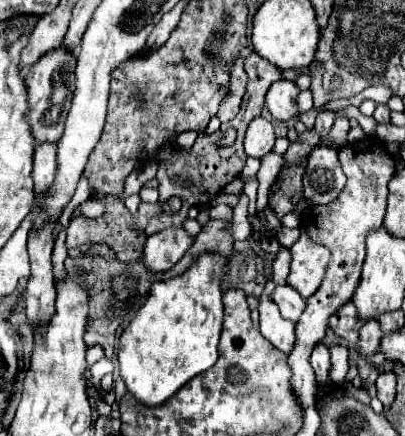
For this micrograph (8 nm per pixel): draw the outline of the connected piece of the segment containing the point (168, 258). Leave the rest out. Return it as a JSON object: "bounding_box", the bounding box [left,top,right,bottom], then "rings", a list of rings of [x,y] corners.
{"bounding_box":[143,227,195,271],"rings":[[[183,227],[163,229],[159,233],[149,235],[145,243],[143,261],[151,271],[167,271],[185,255],[193,241],[195,239]]]}

